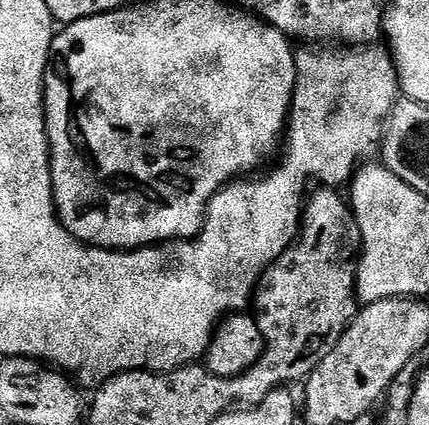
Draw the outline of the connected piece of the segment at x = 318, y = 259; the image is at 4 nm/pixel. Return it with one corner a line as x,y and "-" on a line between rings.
319,186
306,197
295,243
267,267
255,290
253,315
263,335
264,346
263,359
250,377
251,392
255,398
266,396
272,386
282,381
279,380
282,376
287,380
299,381
310,376
325,354
335,349
361,307
355,295
355,283
359,273
359,258
363,255
363,235
348,201
344,197
342,200
335,192
338,191
334,187

